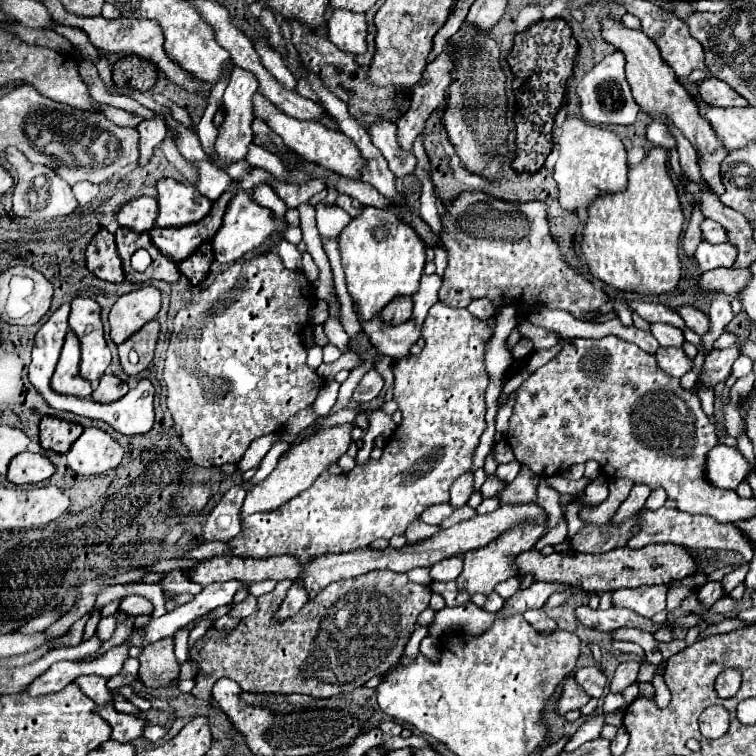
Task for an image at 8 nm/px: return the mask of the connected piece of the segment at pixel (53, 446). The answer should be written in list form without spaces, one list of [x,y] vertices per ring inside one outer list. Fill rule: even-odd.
[[[44,418],[40,422],[40,446],[58,454],[66,454],[82,434],[82,426],[60,418]]]

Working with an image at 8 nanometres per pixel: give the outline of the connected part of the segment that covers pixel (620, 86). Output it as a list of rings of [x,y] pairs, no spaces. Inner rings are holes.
[[[620,52],[608,54],[602,62],[598,62],[576,86],[580,96],[580,112],[582,118],[590,124],[634,124],[640,106],[636,104],[632,90],[624,78],[624,56]]]

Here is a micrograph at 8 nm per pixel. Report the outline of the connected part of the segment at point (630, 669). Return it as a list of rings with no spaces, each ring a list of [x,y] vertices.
[[[626,660],[622,662],[616,672],[614,672],[614,678],[610,682],[610,690],[612,692],[622,692],[626,686],[630,686],[632,682],[636,682],[636,674],[638,674],[638,662],[636,660]]]

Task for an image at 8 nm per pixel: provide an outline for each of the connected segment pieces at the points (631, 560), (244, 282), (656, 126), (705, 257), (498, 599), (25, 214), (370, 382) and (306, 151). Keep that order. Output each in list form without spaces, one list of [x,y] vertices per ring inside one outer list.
[[[650,544],[640,550],[632,548],[616,548],[606,554],[582,554],[582,552],[554,552],[550,556],[542,556],[538,550],[522,552],[516,558],[518,572],[532,572],[536,580],[544,582],[562,582],[570,586],[580,586],[584,592],[612,592],[618,588],[638,588],[638,586],[656,586],[670,584],[674,580],[684,580],[698,572],[696,556],[684,546],[676,544]]]
[[[268,252],[268,254],[260,254],[260,256],[244,260],[244,262],[237,261],[232,268],[220,272],[216,276],[216,280],[212,282],[212,286],[202,290],[196,296],[196,300],[192,300],[186,308],[182,308],[176,314],[174,330],[170,336],[170,346],[168,346],[166,362],[164,362],[164,382],[168,388],[168,408],[172,412],[174,424],[180,428],[180,438],[190,448],[190,456],[198,466],[212,468],[212,466],[222,466],[228,462],[238,462],[252,440],[284,428],[284,424],[290,416],[294,416],[298,410],[306,408],[308,404],[312,404],[316,400],[324,382],[312,368],[306,366],[306,348],[302,344],[302,334],[300,334],[308,324],[308,310],[312,306],[312,298],[314,298],[314,290],[312,290],[310,282],[306,280],[306,276],[300,270],[284,268],[280,256]]]
[[[652,120],[652,124],[646,128],[646,138],[654,144],[654,146],[660,146],[660,148],[674,148],[676,142],[672,138],[672,134],[666,130],[664,124],[660,124],[658,120]]]
[[[700,242],[696,248],[696,260],[700,264],[700,270],[714,270],[714,268],[730,268],[738,256],[738,250],[732,244],[708,244]]]
[[[492,592],[492,594],[488,594],[488,598],[486,598],[486,602],[484,602],[482,610],[488,610],[488,612],[498,612],[502,606],[504,606],[504,598],[502,598],[502,596],[498,596],[496,592]]]
[[[16,148],[6,150],[6,160],[14,166],[16,178],[18,178],[16,186],[14,186],[14,194],[12,194],[12,204],[14,204],[12,210],[16,216],[26,218],[30,222],[48,222],[48,220],[70,216],[78,208],[78,202],[74,198],[70,184],[66,184],[62,178],[58,178],[54,174],[54,170],[50,170],[48,166],[28,162],[24,158],[24,154],[20,154],[20,150],[16,150]]]
[[[370,370],[370,372],[360,380],[360,384],[356,386],[356,390],[354,390],[354,394],[352,394],[352,400],[360,402],[360,404],[368,404],[370,400],[374,400],[374,398],[380,394],[382,386],[384,386],[384,378],[382,378],[376,370]]]
[[[254,94],[254,114],[258,114],[262,120],[266,120],[266,124],[276,130],[276,134],[284,140],[284,144],[292,150],[296,150],[304,160],[308,162],[314,162],[326,170],[332,170],[340,176],[346,176],[346,178],[352,178],[352,180],[360,180],[362,178],[362,166],[364,166],[364,160],[358,152],[358,148],[354,146],[354,142],[344,136],[342,132],[332,132],[328,128],[324,128],[322,124],[318,122],[300,122],[296,118],[290,118],[286,116],[282,110],[278,110],[276,106],[272,106],[272,102],[268,102],[262,94]]]

